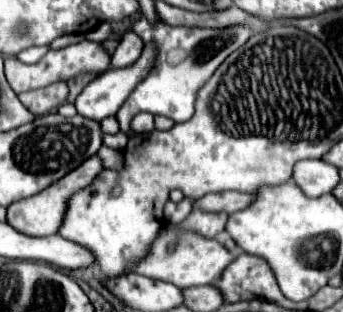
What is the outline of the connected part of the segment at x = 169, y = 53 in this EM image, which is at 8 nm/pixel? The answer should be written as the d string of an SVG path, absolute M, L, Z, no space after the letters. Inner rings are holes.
M141 18L131 28L143 42L155 40L159 46L159 54L151 74L137 84L137 88L131 92L131 96L125 100L125 104L117 112L119 126L129 136L133 136L133 130L129 128L129 124L137 112L161 114L171 118L173 122L189 120L195 112L193 106L195 106L197 90L209 80L209 76L231 52L241 48L253 36L253 32L247 26L229 26L225 30L165 26L165 24L153 26L151 22L147 22L147 18Z

